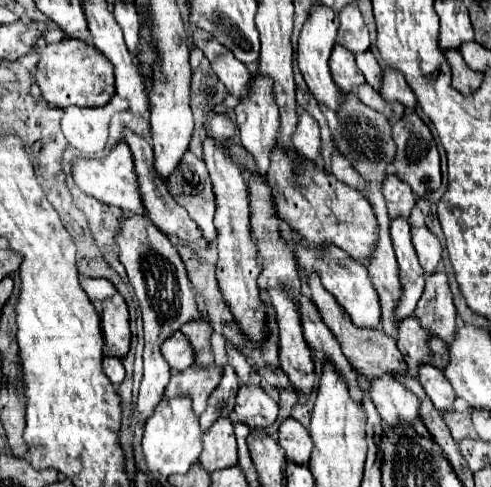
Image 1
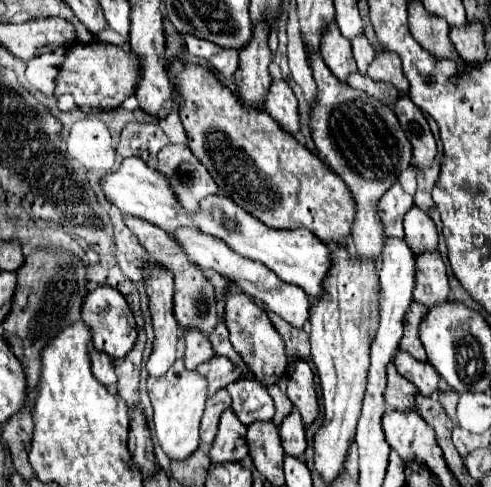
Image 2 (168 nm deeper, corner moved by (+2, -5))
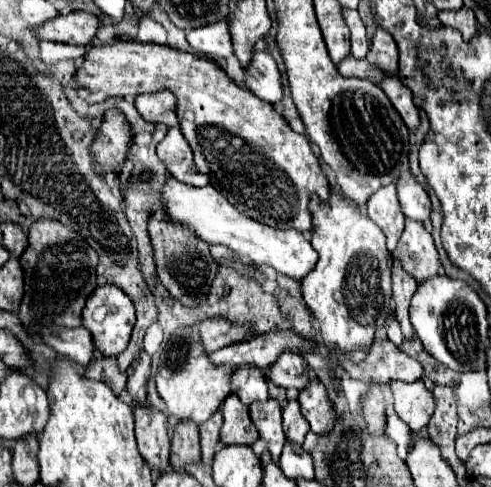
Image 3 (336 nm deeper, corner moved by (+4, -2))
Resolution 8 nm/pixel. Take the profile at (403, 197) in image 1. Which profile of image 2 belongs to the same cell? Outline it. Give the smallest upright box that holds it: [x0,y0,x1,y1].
[378,182,414,238]

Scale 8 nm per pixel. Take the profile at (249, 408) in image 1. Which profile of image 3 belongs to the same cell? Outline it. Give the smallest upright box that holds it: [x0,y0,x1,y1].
[232,365,268,405]

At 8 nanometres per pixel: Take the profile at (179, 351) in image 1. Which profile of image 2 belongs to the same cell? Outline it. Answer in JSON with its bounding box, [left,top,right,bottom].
[184,330,214,370]

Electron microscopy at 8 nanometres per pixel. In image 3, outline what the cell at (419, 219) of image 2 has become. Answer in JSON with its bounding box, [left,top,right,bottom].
[396,175,430,225]

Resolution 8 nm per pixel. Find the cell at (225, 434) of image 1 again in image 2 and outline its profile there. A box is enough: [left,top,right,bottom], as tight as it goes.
[208,410,248,464]

